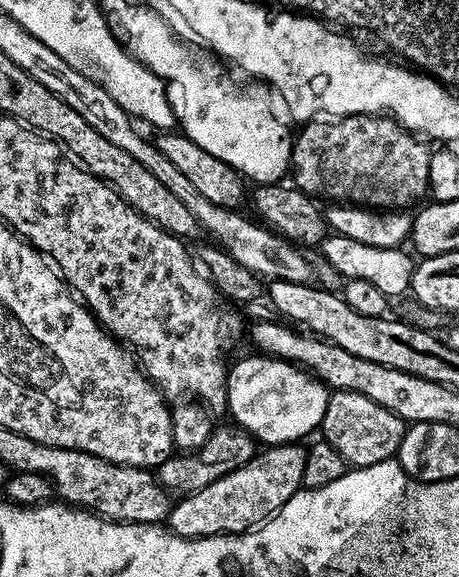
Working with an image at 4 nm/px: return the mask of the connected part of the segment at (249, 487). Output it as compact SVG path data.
M299 442L268 445L246 465L218 477L206 489L177 498L168 514L166 526L176 535L201 539L211 535L238 535L270 519L294 493L301 490L306 469L306 450Z

